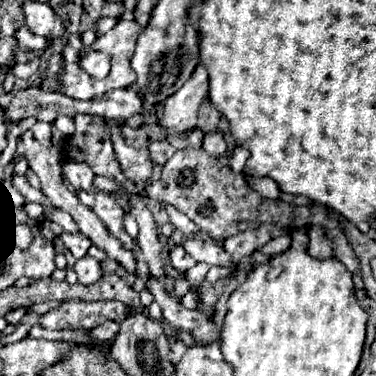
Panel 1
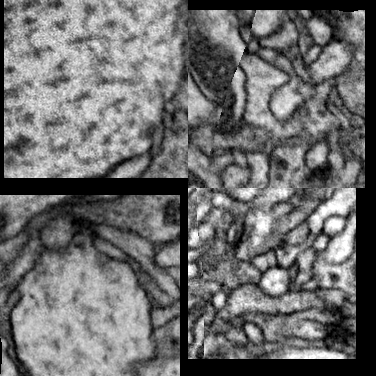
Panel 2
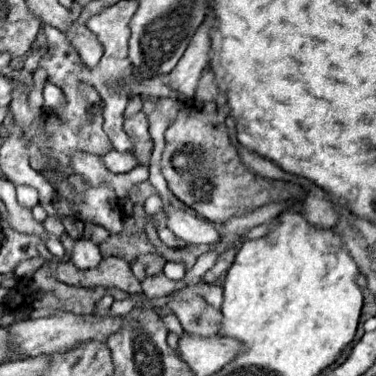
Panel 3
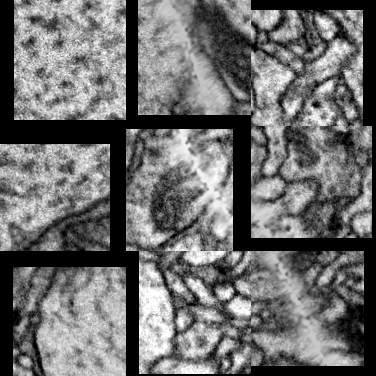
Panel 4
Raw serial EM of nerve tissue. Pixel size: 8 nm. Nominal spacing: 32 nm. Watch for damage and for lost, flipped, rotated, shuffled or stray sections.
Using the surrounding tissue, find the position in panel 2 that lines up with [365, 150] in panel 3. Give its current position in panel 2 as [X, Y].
[24, 151]

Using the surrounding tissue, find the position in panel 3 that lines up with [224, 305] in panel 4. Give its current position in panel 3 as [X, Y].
[174, 283]

